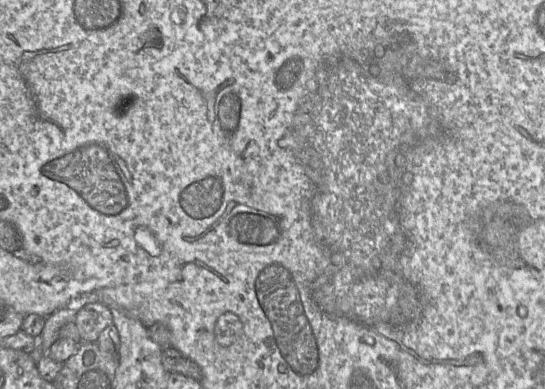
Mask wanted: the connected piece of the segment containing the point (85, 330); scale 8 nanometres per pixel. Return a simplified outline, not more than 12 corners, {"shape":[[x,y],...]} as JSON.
{"shape":[[85,304],[74,318],[80,342],[97,342],[113,324],[110,309]]}

